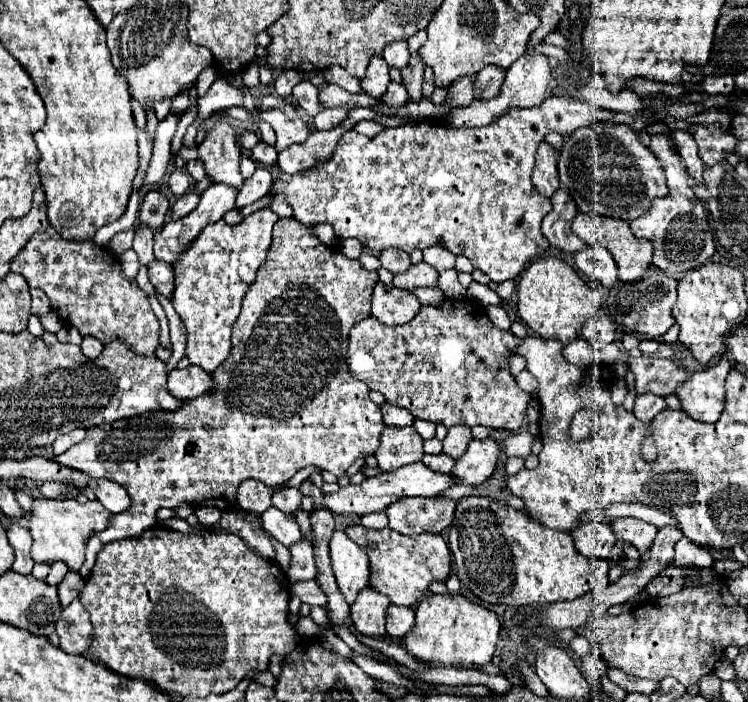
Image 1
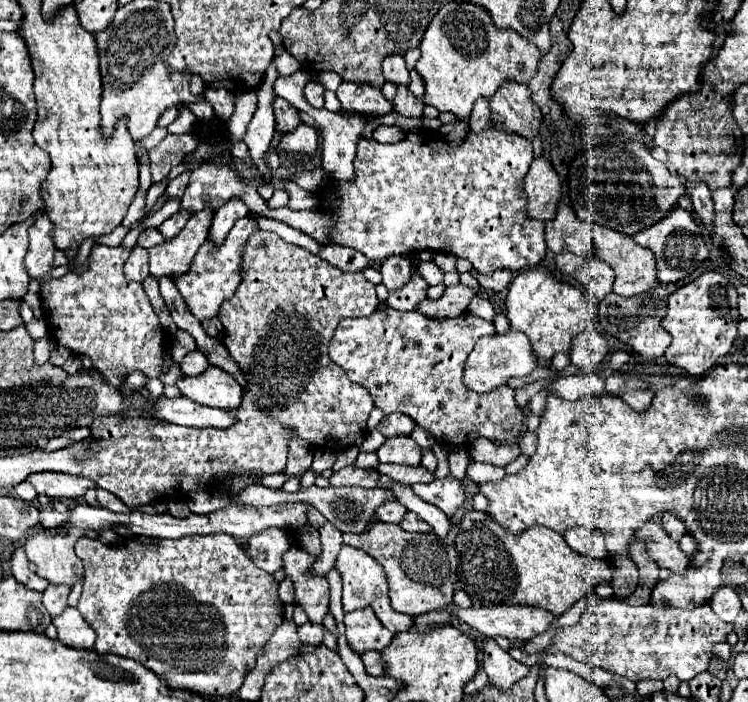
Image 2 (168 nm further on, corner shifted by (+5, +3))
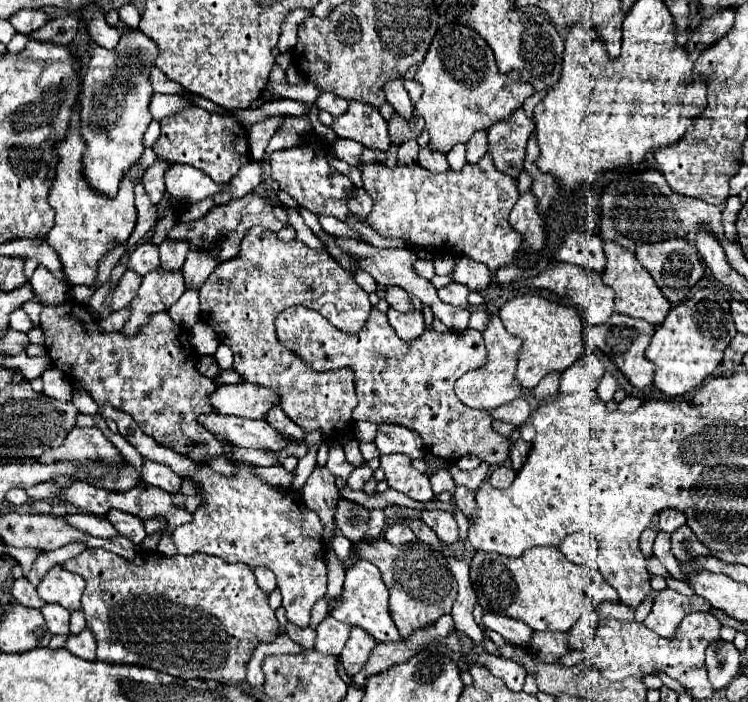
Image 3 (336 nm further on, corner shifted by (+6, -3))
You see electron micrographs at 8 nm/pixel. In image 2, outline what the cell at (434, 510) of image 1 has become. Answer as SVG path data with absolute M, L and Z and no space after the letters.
M407 512L405 514L405 518L401 520L401 524L399 524L405 532L431 532L431 526L427 524L427 522L423 522L417 514L413 514L413 512Z

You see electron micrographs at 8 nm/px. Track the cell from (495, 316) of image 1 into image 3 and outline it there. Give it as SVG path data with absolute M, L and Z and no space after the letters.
M450 282L448 286L440 288L438 290L438 296L442 302L446 304L452 304L452 306L460 306L460 308L470 308L470 302L468 302L468 288L464 284L456 284L456 282Z

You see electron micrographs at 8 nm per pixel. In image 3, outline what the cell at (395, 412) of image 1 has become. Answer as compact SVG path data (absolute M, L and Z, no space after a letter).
M380 424L374 444L378 446L380 454L402 452L410 458L424 458L426 454L422 438L414 430L396 424Z

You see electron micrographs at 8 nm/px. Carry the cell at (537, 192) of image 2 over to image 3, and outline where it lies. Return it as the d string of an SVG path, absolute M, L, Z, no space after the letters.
M532 192L518 198L510 212L510 224L524 236L524 250L538 252L546 244L546 220L538 210L538 200Z

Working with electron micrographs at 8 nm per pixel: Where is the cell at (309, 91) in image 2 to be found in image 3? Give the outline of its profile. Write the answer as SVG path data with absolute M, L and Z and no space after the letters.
M322 92L322 94L318 96L316 106L318 106L320 110L330 112L332 116L340 116L340 114L344 114L346 108L348 108L348 104L346 104L344 98L340 98L340 96L336 96L336 94L328 94L328 92Z

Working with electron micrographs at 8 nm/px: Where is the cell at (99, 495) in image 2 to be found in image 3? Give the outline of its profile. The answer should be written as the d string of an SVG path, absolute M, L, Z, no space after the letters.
M110 510L104 518L106 518L122 536L130 538L136 546L140 546L142 540L146 538L144 520L136 518L134 514L128 514L128 512L122 512L122 510Z

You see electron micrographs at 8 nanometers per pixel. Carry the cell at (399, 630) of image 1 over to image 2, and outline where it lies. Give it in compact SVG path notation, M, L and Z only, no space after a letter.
M345 546L341 548L339 556L337 556L337 562L335 562L335 568L341 572L343 576L343 612L351 612L351 610L357 610L357 608L373 608L375 616L379 618L379 622L389 630L389 632L407 632L413 618L409 616L401 616L399 612L393 612L391 604L389 604L389 594L387 594L387 576L385 576L385 570L383 566L371 558L367 552L361 552L361 550L355 550L351 546Z

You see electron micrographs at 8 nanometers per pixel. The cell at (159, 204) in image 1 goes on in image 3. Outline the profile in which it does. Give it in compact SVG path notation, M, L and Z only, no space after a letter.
M142 242L136 246L136 250L130 252L128 268L138 274L148 274L150 270L156 270L160 266L160 254L158 246L154 242Z

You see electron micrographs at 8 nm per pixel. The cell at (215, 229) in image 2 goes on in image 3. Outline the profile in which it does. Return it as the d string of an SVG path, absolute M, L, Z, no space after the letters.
M220 244L210 246L208 250L200 250L198 246L190 248L188 258L184 262L184 280L188 288L198 288L204 284L204 280L212 274L212 270L218 266L216 258L220 254Z

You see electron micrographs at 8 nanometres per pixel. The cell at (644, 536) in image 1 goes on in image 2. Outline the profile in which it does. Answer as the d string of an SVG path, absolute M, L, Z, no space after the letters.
M645 522L641 532L637 532L637 540L645 540L647 552L655 558L659 568L667 568L675 574L685 574L693 556L685 554L679 544L661 528L659 522Z

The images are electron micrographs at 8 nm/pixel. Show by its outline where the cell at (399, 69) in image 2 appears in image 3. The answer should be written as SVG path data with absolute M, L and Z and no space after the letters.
M396 78L392 82L386 82L384 84L384 92L386 92L386 100L394 106L394 110L398 114L402 114L404 118L412 118L414 114L414 106L410 102L410 96L404 88L404 80L402 78Z

